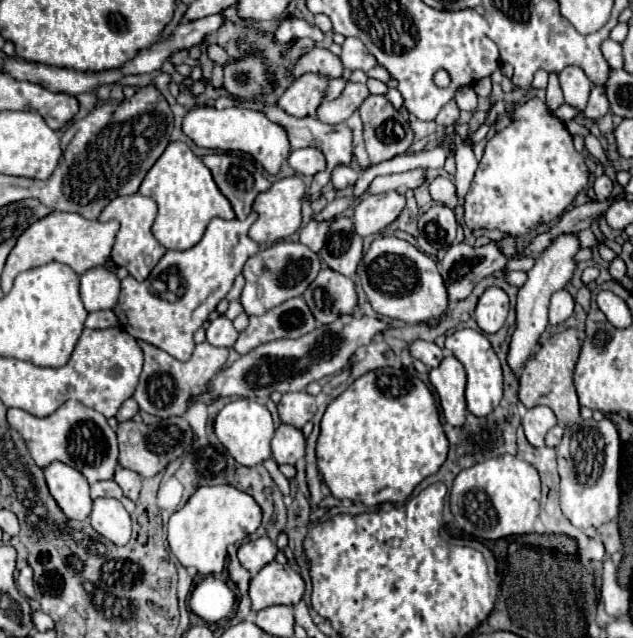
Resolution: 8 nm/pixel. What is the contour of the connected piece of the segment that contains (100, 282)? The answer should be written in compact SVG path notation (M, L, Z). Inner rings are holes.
M113 261L81 275L81 301L87 311L113 309L119 299L119 279Z

